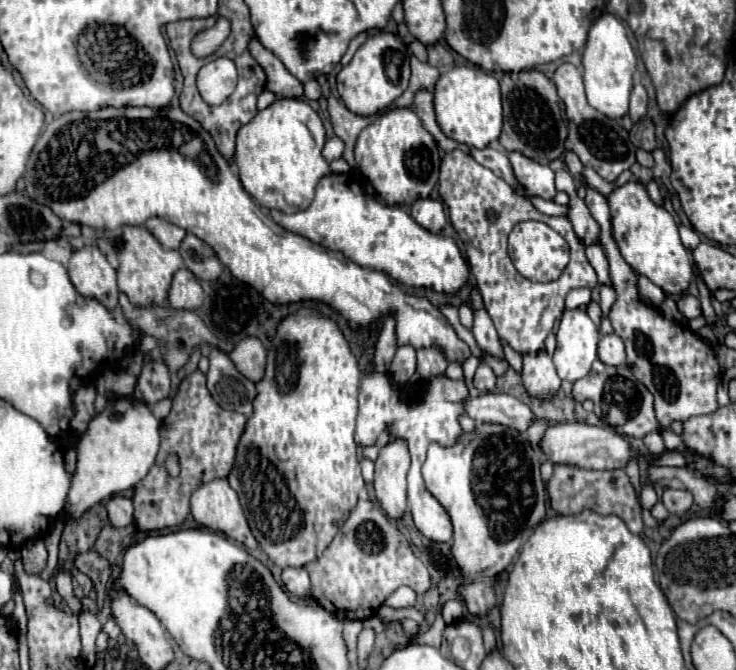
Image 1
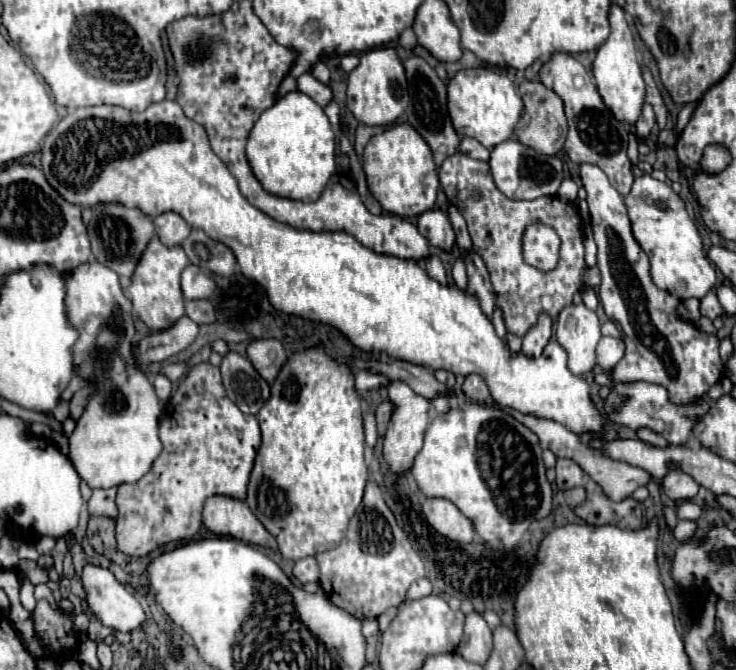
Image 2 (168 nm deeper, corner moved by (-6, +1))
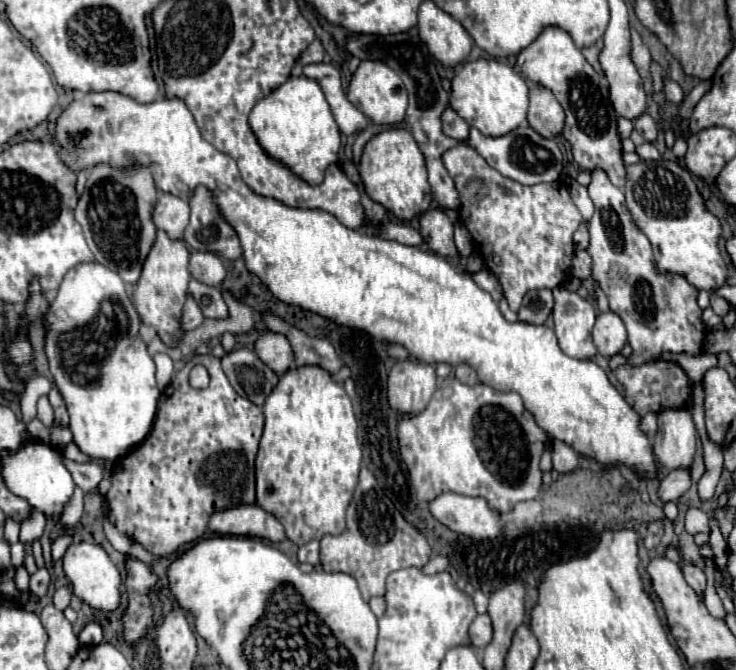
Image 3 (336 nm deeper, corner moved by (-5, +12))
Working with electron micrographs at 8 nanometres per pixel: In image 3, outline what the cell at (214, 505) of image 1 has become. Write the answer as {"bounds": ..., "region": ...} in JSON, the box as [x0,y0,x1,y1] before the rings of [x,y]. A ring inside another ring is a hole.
{"bounds":[208,504,286,542],"region":[[[242,504],[226,512],[216,512],[210,518],[208,528],[220,536],[252,536],[270,542],[286,540],[284,526],[276,520],[276,516],[256,504]]]}

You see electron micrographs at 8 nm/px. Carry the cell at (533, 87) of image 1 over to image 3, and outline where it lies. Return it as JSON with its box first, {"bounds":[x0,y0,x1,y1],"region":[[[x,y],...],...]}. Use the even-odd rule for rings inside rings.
{"bounds":[528,86,564,138],"region":[[[538,86],[530,90],[528,122],[540,136],[546,136],[546,138],[554,138],[562,132],[564,110],[548,88]]]}

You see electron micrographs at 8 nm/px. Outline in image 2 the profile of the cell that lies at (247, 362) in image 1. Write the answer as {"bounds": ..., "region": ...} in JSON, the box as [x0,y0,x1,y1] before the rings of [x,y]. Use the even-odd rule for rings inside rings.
{"bounds":[247,339,287,383],"region":[[[255,339],[255,341],[251,341],[247,347],[247,357],[267,383],[275,381],[281,365],[287,359],[285,349],[277,339]]]}

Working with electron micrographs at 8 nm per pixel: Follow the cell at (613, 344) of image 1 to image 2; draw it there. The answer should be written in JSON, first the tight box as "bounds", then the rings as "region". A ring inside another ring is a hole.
{"bounds":[597,337,625,371],"region":[[[601,337],[597,345],[597,365],[603,371],[611,371],[625,355],[625,343],[617,337]]]}

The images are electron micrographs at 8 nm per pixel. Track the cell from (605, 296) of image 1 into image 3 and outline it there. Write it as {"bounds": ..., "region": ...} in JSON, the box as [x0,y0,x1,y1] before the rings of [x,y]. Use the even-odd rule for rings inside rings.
{"bounds":[572,250,592,280],"region":[[[578,250],[574,254],[574,260],[572,260],[572,276],[584,280],[590,276],[590,270],[592,270],[592,260],[588,256],[586,250]]]}

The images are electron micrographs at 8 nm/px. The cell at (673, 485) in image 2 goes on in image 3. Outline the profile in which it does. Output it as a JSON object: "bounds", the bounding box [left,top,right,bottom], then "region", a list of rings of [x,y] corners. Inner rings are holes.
{"bounds":[654,408,696,468],"region":[[[664,408],[658,412],[654,454],[662,466],[690,468],[696,452],[696,426],[688,408]]]}

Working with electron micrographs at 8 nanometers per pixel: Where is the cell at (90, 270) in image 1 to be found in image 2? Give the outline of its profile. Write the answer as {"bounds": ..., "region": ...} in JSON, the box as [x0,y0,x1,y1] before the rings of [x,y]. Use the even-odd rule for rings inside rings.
{"bounds":[65,261,163,489],"region":[[[99,261],[83,263],[67,273],[65,287],[67,315],[79,327],[79,339],[73,351],[75,371],[87,381],[99,383],[99,391],[91,395],[87,411],[69,435],[69,459],[77,475],[91,489],[135,483],[149,473],[163,443],[159,439],[159,399],[147,375],[133,361],[131,343],[135,327],[131,301],[123,295],[119,275]]]}

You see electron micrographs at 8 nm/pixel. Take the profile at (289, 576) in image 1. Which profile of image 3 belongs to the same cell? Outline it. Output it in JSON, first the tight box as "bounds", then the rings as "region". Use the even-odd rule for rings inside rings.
{"bounds":[298,540,320,566],"region":[[[312,540],[312,542],[304,544],[304,546],[300,546],[300,550],[298,550],[298,560],[300,560],[300,562],[308,562],[308,564],[312,564],[312,566],[318,566],[318,564],[320,564],[318,554],[320,554],[318,540]]]}

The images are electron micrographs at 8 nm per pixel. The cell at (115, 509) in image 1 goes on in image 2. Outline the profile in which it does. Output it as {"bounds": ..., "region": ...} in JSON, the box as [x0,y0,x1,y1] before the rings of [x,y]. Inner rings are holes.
{"bounds":[87,487,117,519],"region":[[[111,487],[111,489],[95,489],[87,507],[89,507],[89,513],[95,515],[95,517],[111,517],[111,519],[117,519],[117,505],[115,505],[115,495],[117,495],[117,489]]]}

